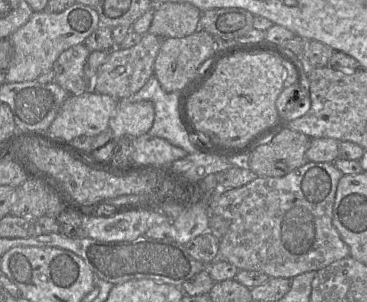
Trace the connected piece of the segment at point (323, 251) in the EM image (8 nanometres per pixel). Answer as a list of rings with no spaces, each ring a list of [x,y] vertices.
[[[308,161],[282,177],[258,176],[242,187],[219,189],[208,204],[209,232],[218,240],[219,257],[239,270],[259,271],[270,278],[292,279],[350,256],[348,245],[332,223],[337,185],[342,176],[334,163]]]

